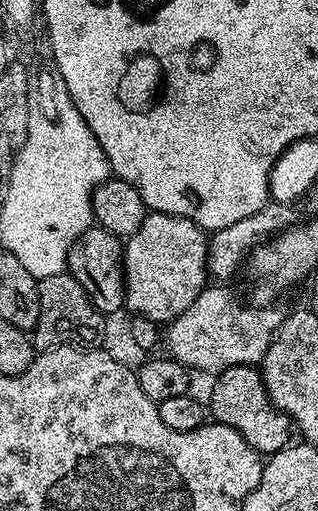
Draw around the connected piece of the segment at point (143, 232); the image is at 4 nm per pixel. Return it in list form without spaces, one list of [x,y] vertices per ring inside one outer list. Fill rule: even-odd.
[[[149,212],[142,227],[124,245],[124,300],[133,314],[157,323],[167,323],[177,317],[206,288],[208,272],[208,238],[205,230],[199,229],[190,219],[165,213]]]

